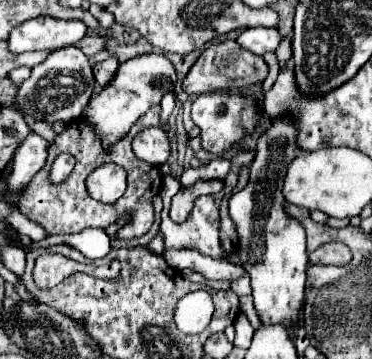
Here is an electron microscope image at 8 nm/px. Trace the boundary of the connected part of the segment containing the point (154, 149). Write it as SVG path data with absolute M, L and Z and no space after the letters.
M145 128L135 138L137 138L135 154L145 154L145 162L153 166L161 166L169 158L171 154L169 140L161 128Z

